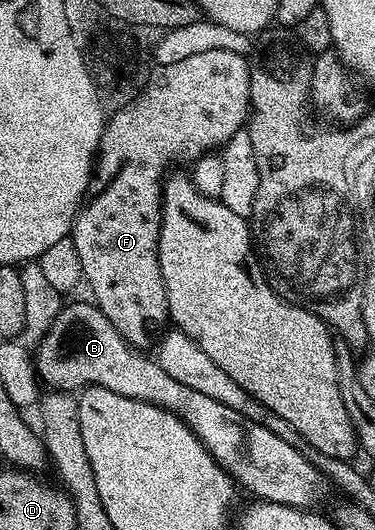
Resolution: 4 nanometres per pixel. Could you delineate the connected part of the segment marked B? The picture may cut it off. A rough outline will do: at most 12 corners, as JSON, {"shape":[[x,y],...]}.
{"shape":[[68,301],[33,357],[44,387],[104,386],[180,418],[267,504],[325,479],[265,425],[173,380],[94,301]]}

